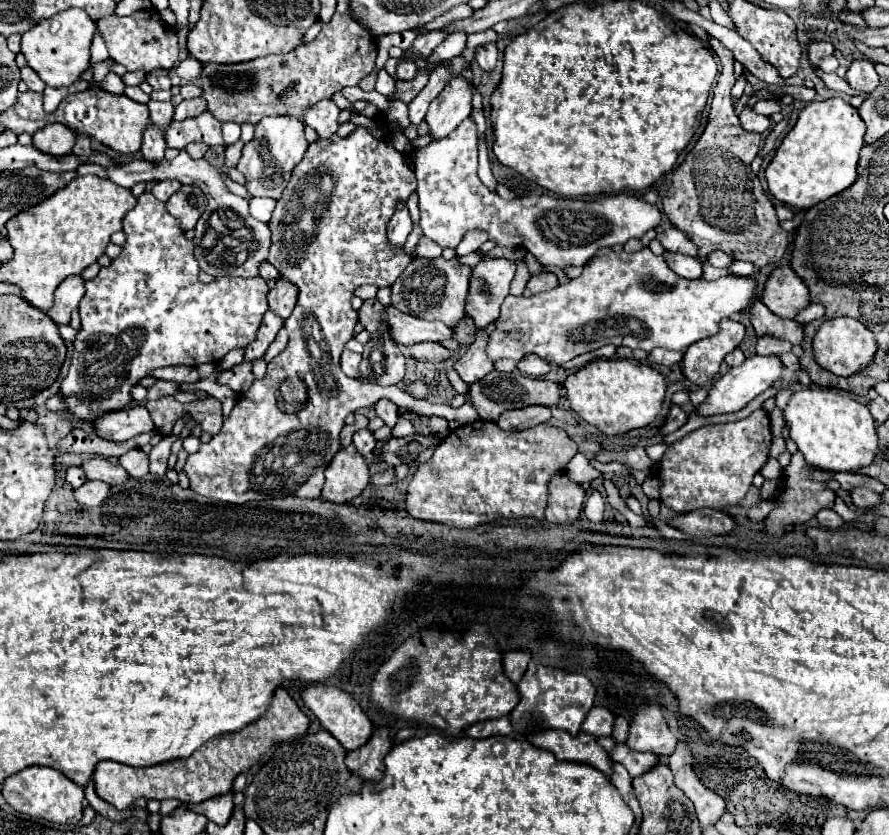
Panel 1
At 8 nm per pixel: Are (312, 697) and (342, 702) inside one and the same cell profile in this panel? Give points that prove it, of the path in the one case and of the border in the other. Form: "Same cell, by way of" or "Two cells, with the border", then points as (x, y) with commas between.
Same cell, by way of (326, 697)

